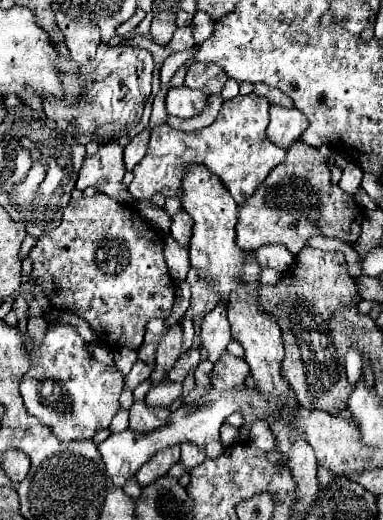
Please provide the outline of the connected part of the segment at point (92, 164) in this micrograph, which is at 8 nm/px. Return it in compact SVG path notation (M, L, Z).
M110 141L100 145L94 155L84 159L76 181L76 189L84 191L86 187L96 187L98 191L114 197L116 201L130 203L134 199L122 185L124 173L126 169L122 161L122 147L118 145L118 141Z

